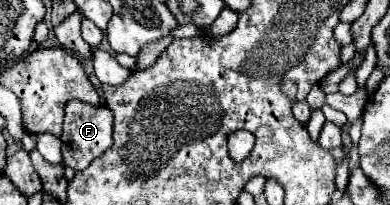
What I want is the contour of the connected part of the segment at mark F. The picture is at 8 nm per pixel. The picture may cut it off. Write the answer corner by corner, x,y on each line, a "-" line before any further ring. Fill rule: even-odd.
70,100
66,104
64,134
62,134
64,166
70,166
74,170
84,170
94,158
106,152
112,146
112,122
114,116
106,106
92,106
84,104
82,100

